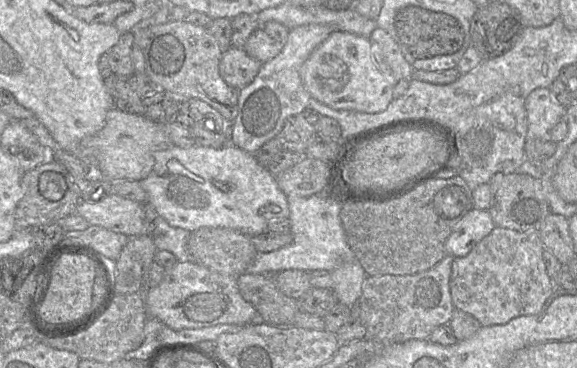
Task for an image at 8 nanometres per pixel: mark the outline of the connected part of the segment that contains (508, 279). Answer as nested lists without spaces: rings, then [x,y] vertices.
[[[495,226],[467,256],[454,258],[450,293],[455,309],[472,315],[481,327],[502,325],[519,316],[538,314],[555,293],[554,284],[546,272],[543,251],[538,231],[518,232]]]

